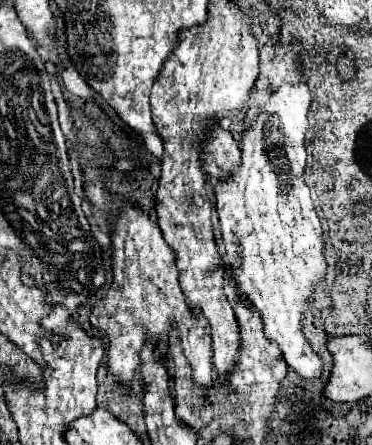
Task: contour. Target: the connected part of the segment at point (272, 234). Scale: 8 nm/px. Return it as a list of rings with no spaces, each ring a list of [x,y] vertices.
[[[297,80],[291,84],[283,84],[277,88],[269,102],[261,108],[259,118],[245,128],[239,138],[241,150],[241,164],[231,170],[221,182],[217,184],[217,214],[221,226],[221,238],[225,246],[225,260],[231,268],[231,278],[237,282],[239,290],[249,298],[249,302],[259,310],[265,336],[273,338],[281,352],[283,360],[303,378],[315,380],[323,370],[321,358],[313,352],[305,336],[301,334],[301,318],[305,308],[311,304],[311,292],[315,284],[325,276],[327,262],[325,262],[325,248],[321,238],[321,222],[317,218],[311,192],[305,186],[303,172],[307,162],[305,152],[305,130],[307,130],[307,110],[311,106],[311,94],[305,80]]]

